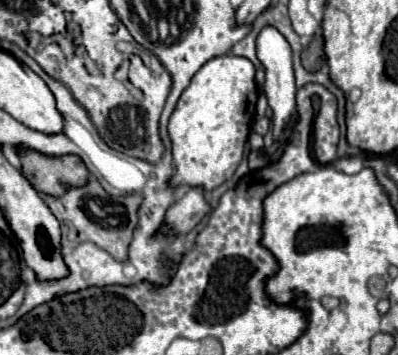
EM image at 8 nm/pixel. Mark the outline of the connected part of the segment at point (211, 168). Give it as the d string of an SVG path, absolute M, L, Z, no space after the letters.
M213 57L203 65L203 69L199 69L199 73L195 73L169 119L169 137L175 161L171 185L191 185L213 191L233 177L235 169L243 161L245 143L251 133L255 115L253 101L257 101L255 65L247 57Z

